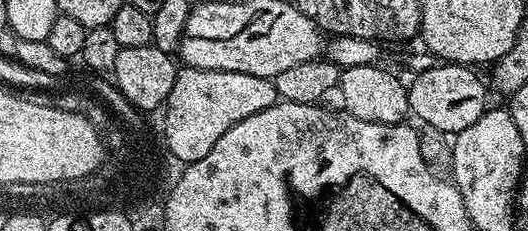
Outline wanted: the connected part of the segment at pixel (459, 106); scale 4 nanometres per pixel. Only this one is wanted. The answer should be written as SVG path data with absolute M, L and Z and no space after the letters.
M436 63L431 69L414 74L407 90L411 113L419 116L429 128L436 129L439 133L454 135L465 131L465 127L477 123L477 119L481 119L481 115L489 108L488 86L485 81L483 86L482 79L475 73L478 72L466 65Z

